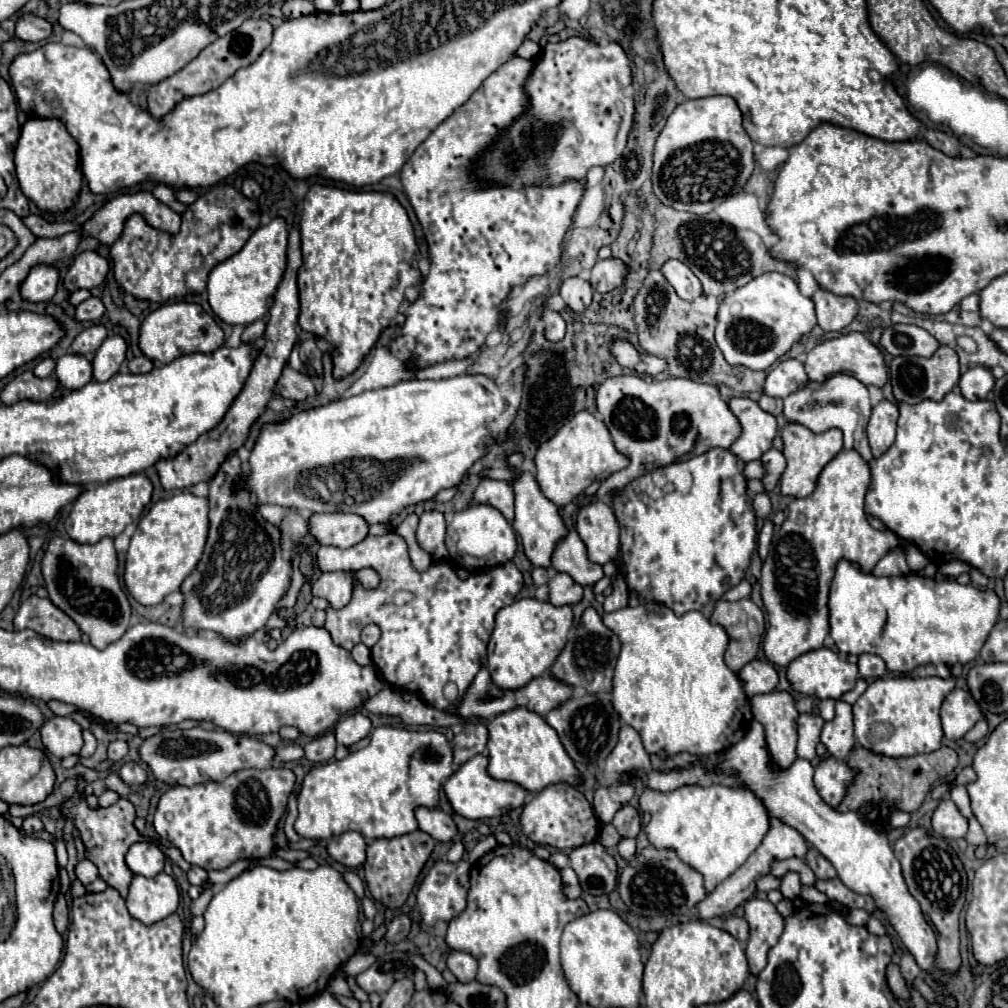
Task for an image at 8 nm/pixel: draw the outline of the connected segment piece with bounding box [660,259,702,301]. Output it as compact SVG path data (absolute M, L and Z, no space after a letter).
M668 259L664 261L664 265L660 267L662 275L668 279L668 283L676 289L678 297L690 301L696 295L702 295L702 287L698 277L678 259Z

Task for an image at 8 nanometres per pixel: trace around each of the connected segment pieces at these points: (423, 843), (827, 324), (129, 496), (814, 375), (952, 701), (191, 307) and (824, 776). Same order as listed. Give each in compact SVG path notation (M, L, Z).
M420 829L406 833L402 837L394 837L394 839L368 841L368 859L364 863L364 875L366 875L366 883L372 897L390 909L402 907L424 863L428 861L432 849L434 849L434 839Z
M818 287L818 291L812 295L812 301L816 305L818 325L824 331L844 329L854 319L854 315L858 313L858 301L856 299L832 295L830 291L824 291L822 287Z
M144 473L114 479L84 491L74 501L70 515L64 521L68 535L78 543L98 543L102 537L118 537L126 525L136 523L152 499L152 483Z
M846 333L846 335L818 343L812 351L806 353L804 367L806 367L810 381L824 381L836 373L850 373L856 379L860 379L864 385L882 387L886 383L886 377L888 377L882 351L876 345L872 345L868 341L868 337L862 333Z
M952 689L940 709L942 729L946 739L960 739L966 731L970 731L976 721L982 717L978 703L972 699L970 691Z
M168 303L152 311L140 327L140 349L156 363L170 363L186 353L212 353L224 345L224 331L198 303Z
M828 757L820 761L814 771L814 785L820 797L830 807L840 805L840 799L844 799L854 779L856 779L856 771L844 759L836 759L836 757Z

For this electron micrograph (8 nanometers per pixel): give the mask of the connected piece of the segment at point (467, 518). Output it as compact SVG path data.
M472 505L464 511L458 511L454 519L446 527L446 547L450 557L456 559L468 571L490 569L514 559L518 543L512 525L504 519L504 515L490 505Z

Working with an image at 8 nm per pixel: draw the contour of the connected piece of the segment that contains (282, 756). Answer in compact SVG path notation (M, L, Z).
M286 745L286 747L280 747L278 751L276 751L276 763L284 763L284 761L296 761L296 759L300 759L304 755L304 751L302 751L302 747L298 747L298 745Z

